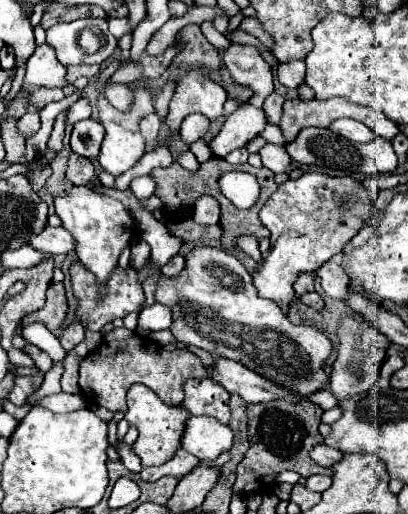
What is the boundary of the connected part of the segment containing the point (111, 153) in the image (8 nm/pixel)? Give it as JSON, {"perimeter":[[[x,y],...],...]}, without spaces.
{"perimeter":[[[135,87],[133,89],[135,93],[135,109],[129,111],[129,113],[121,113],[117,111],[115,107],[109,105],[109,101],[105,97],[99,97],[97,99],[97,109],[99,109],[99,115],[101,115],[101,123],[105,127],[105,139],[103,139],[103,145],[101,145],[101,153],[99,153],[99,163],[101,167],[111,173],[113,177],[119,177],[123,175],[127,169],[131,169],[145,153],[145,145],[143,145],[143,137],[139,133],[139,119],[143,115],[143,111],[139,109],[139,105],[153,105],[151,103],[151,91],[149,89],[143,89],[143,87]]]}

